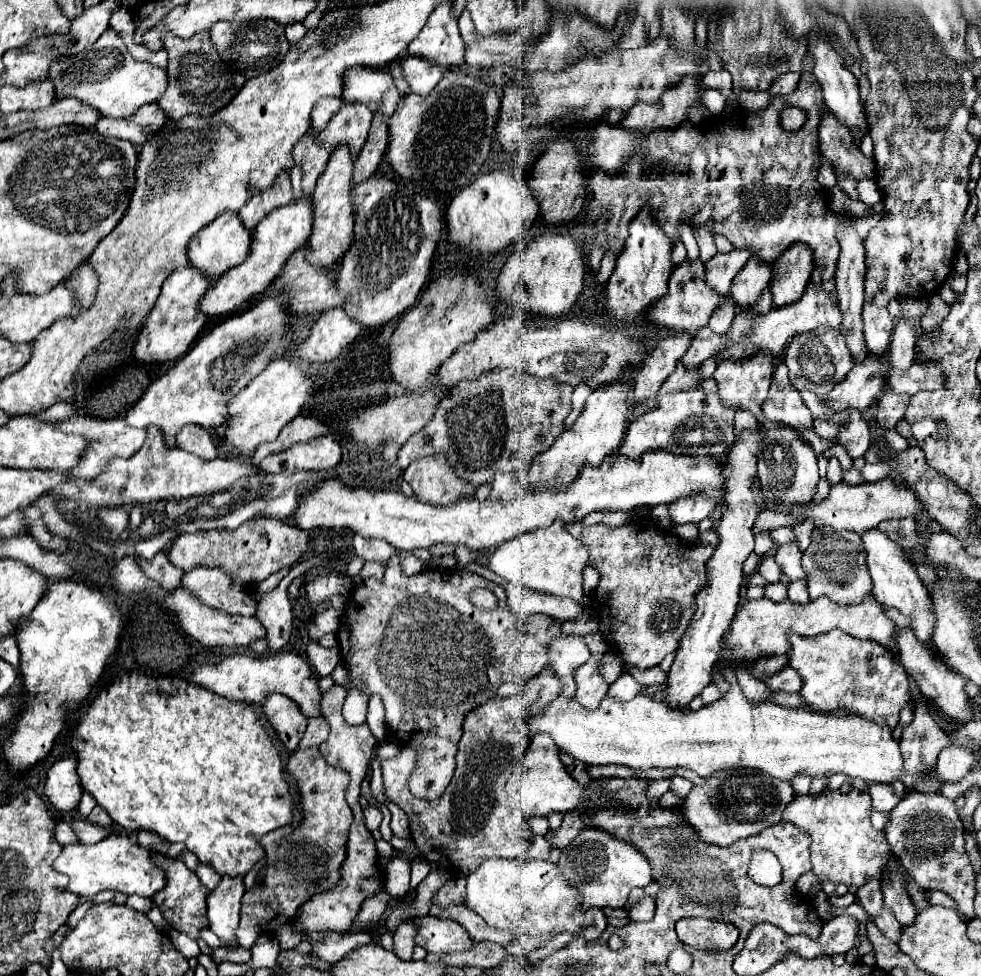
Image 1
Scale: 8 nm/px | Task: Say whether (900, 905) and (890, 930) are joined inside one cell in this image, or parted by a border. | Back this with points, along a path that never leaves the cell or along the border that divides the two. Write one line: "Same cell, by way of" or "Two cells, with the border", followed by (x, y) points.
Two cells, with the border (884, 906), (890, 908), (890, 910), (894, 913), (895, 919), (898, 920), (900, 926), (902, 926), (903, 929)

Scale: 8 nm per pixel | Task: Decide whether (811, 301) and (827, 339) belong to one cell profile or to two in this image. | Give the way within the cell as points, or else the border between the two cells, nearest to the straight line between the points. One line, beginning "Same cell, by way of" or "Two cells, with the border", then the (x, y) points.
Two cells, with the border (781, 358), (787, 345), (798, 334), (811, 332), (819, 327), (834, 330), (841, 329)

